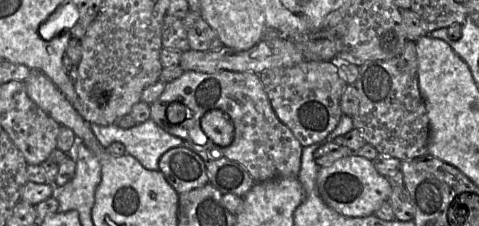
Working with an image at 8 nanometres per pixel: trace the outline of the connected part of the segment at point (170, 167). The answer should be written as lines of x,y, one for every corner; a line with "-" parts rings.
182,146
162,154
159,171
178,194
209,183
205,161
196,152

